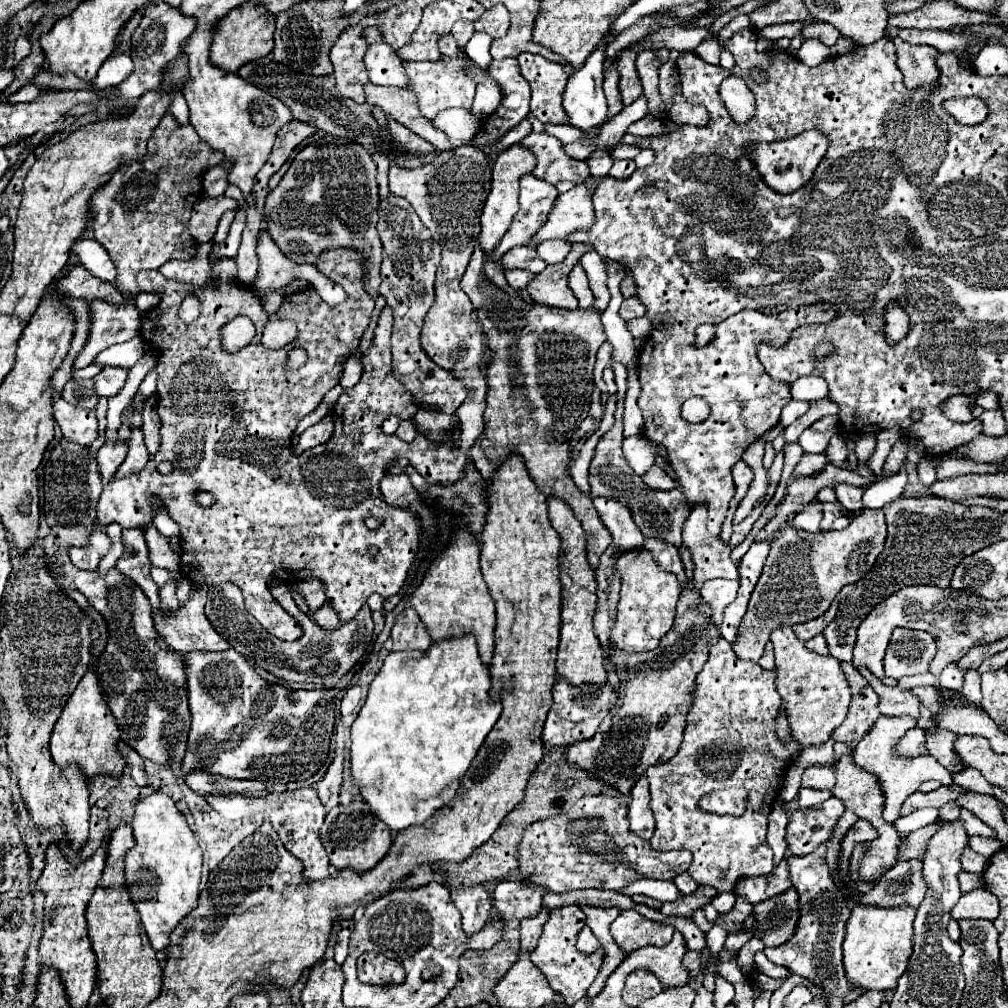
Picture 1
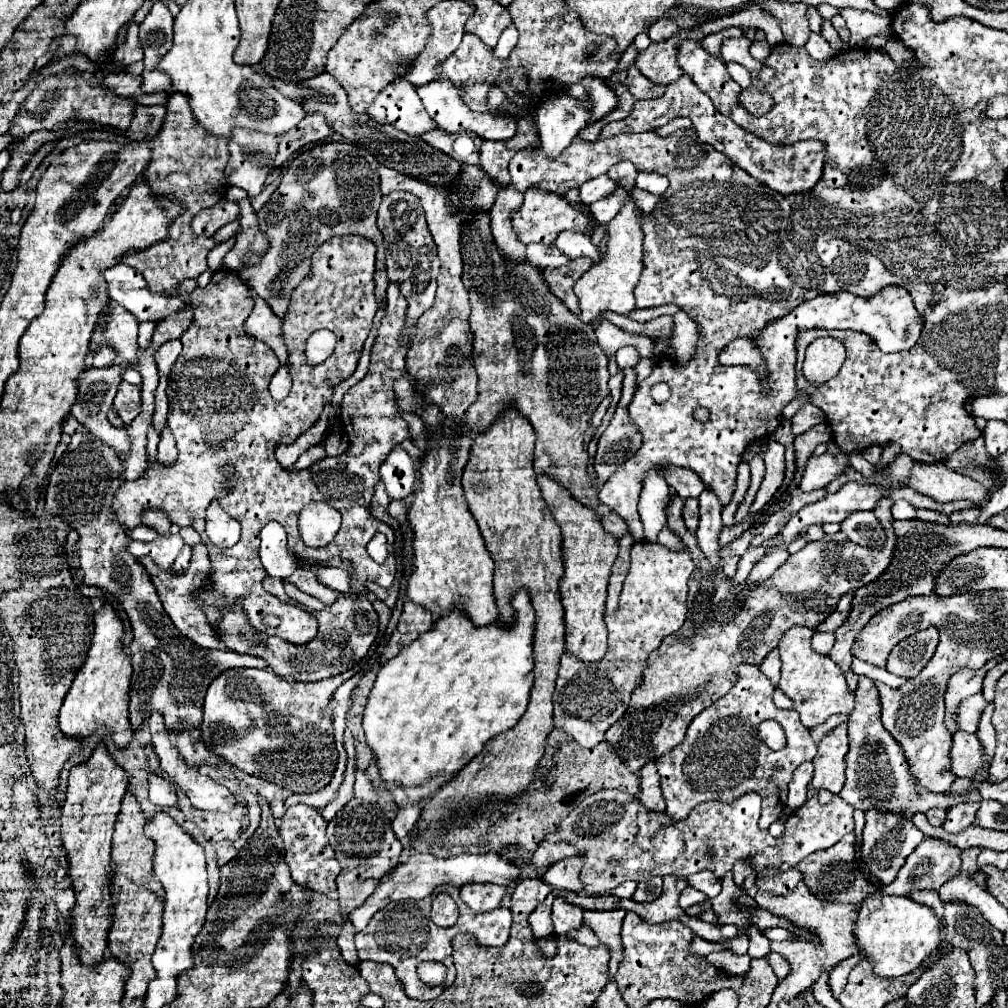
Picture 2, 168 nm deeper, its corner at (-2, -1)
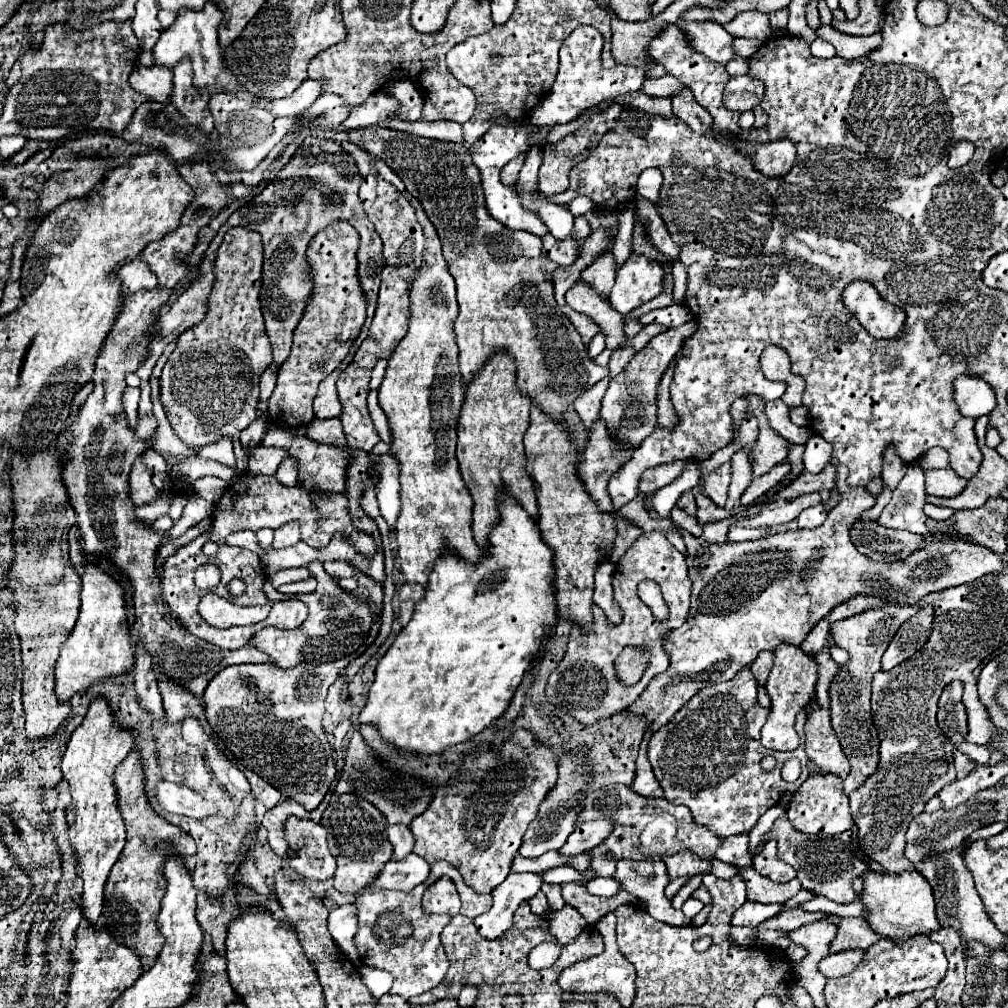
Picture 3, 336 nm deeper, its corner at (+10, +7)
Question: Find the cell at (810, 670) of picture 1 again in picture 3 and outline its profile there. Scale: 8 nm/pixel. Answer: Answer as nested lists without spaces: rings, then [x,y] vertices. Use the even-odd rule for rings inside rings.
[[[779,643],[775,647],[773,655],[775,655],[773,669],[771,669],[767,685],[765,685],[773,705],[771,705],[771,713],[765,721],[765,725],[761,729],[761,743],[773,751],[793,751],[799,745],[799,735],[793,729],[795,715],[799,711],[803,711],[815,699],[819,665],[815,663],[815,659],[811,655],[803,653],[801,647],[791,645],[791,643]]]

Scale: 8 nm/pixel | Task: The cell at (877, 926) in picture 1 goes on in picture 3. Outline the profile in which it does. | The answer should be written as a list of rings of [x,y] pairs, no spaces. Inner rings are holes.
[[[869,871],[863,879],[861,903],[865,907],[865,919],[869,927],[881,937],[895,941],[895,945],[903,945],[907,939],[919,933],[939,931],[941,925],[935,917],[935,899],[931,887],[923,875],[917,871],[903,871],[901,875],[873,873]]]

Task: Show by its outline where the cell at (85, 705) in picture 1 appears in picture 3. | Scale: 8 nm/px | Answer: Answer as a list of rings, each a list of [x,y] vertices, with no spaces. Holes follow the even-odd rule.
[[[89,565],[83,573],[79,619],[71,631],[71,637],[63,643],[61,657],[55,665],[57,699],[61,703],[69,703],[75,693],[83,693],[97,681],[123,677],[129,669],[133,669],[133,661],[135,657],[127,627],[123,589],[107,573]]]

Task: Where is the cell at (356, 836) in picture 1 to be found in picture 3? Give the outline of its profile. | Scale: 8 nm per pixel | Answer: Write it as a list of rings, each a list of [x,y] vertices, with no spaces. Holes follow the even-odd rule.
[[[341,795],[337,803],[331,803],[323,811],[321,825],[327,829],[329,851],[337,859],[337,871],[333,877],[333,887],[341,893],[357,893],[383,869],[383,865],[391,859],[393,849],[387,841],[385,833],[385,817],[371,805],[355,795]]]

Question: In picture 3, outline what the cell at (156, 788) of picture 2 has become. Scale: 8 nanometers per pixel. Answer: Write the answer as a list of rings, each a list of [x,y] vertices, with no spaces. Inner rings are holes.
[[[159,781],[155,785],[155,799],[157,803],[167,809],[169,813],[193,817],[193,819],[203,819],[215,813],[215,807],[211,801],[205,801],[199,793],[191,791],[189,787],[169,783],[169,781]]]

